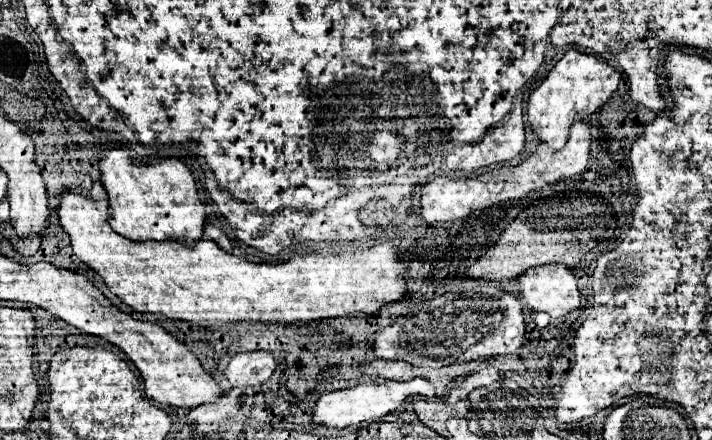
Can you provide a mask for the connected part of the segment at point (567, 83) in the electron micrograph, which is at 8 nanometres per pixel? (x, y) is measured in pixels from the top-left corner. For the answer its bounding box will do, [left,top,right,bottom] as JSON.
[529,50,621,150]

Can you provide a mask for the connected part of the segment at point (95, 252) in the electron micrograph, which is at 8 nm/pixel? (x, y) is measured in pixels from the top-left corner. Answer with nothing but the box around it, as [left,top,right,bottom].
[59,192,407,326]

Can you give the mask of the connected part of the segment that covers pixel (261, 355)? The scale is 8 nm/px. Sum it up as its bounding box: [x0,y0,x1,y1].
[225,352,275,386]

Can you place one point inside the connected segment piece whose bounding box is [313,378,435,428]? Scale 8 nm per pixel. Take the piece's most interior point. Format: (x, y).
(366, 402)

